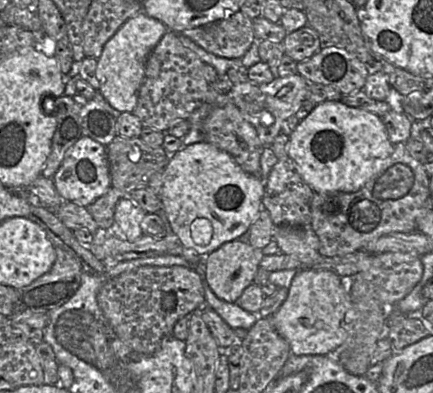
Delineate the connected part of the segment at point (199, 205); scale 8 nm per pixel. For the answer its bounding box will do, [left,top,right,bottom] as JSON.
[160,141,263,255]

